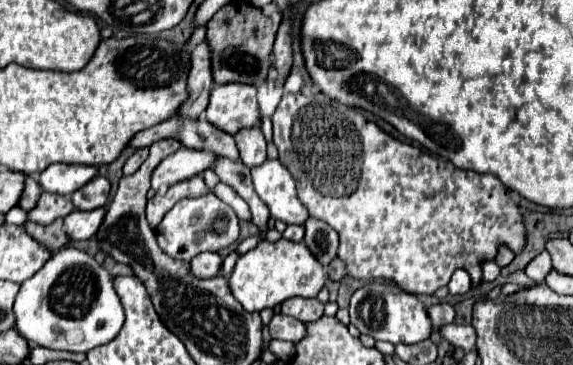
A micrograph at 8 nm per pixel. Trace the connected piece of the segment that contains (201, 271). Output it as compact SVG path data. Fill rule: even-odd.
M200 253L190 261L190 271L198 279L210 279L218 275L222 257L218 253Z

